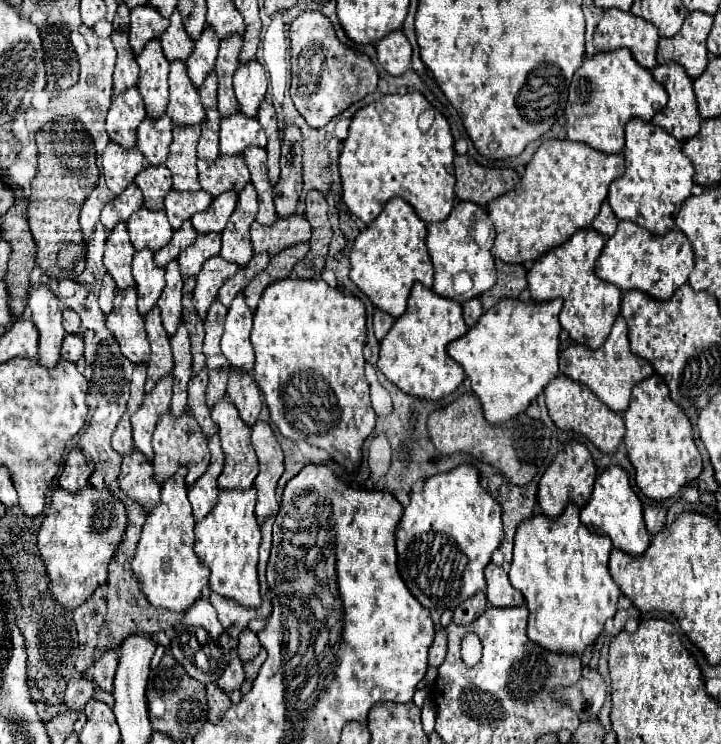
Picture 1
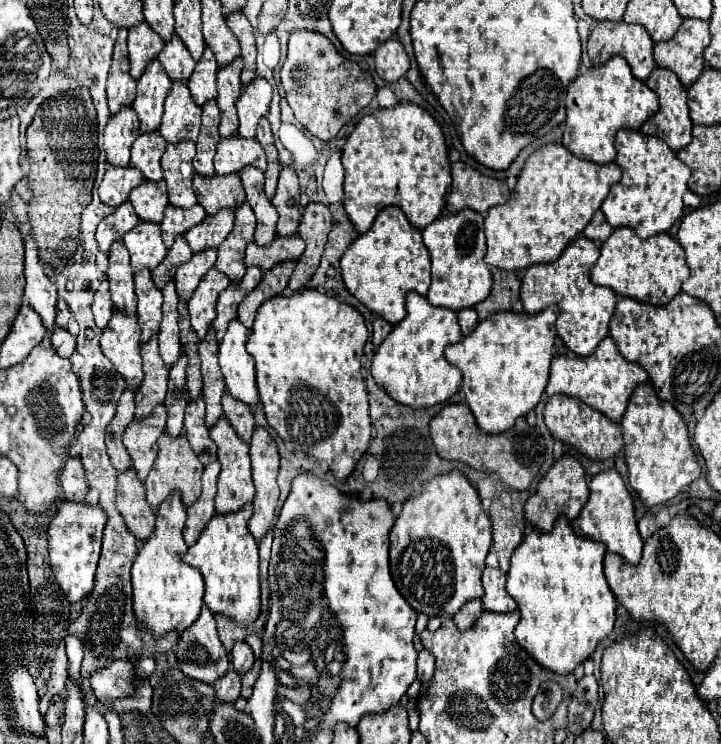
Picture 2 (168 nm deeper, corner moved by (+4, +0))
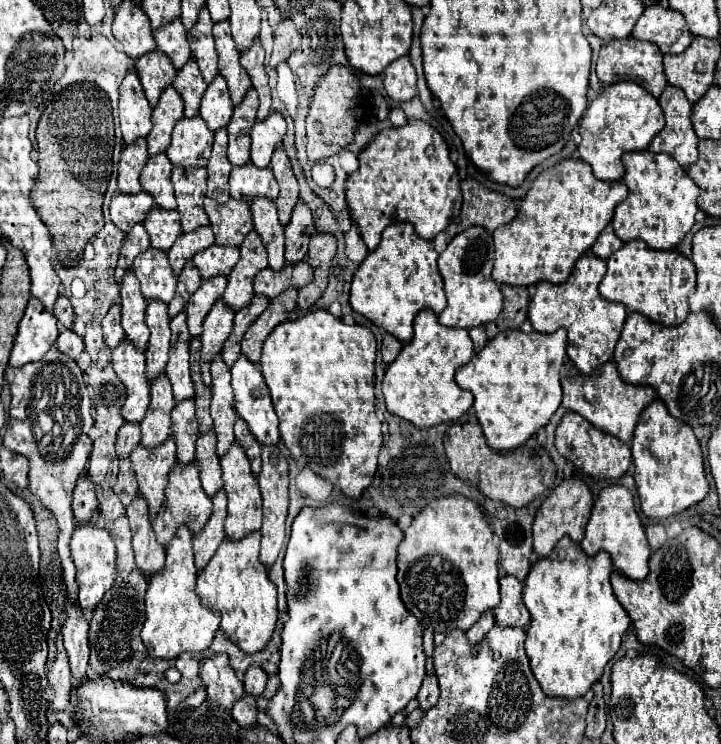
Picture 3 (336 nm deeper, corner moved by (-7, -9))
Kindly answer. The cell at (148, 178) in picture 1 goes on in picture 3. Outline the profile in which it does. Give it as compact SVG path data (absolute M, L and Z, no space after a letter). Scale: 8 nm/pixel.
M158 207L152 213L148 213L144 227L150 235L150 245L160 251L168 251L182 233L178 211L164 211Z

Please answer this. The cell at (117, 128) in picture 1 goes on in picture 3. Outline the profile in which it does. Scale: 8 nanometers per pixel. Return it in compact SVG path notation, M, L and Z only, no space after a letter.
M140 137L132 145L124 147L122 157L120 157L120 167L118 167L118 191L124 195L136 195L142 191L140 187L140 171L148 161L146 153L146 139Z

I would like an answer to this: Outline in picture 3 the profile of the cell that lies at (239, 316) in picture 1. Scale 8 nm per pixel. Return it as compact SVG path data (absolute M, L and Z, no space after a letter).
M240 355L240 359L236 361L236 365L232 367L232 391L234 391L234 409L236 409L238 417L248 423L248 429L250 429L250 433L258 439L258 443L260 443L260 445L276 445L276 443L280 441L278 417L276 417L276 413L274 413L268 387L264 385L264 377L262 377L258 365L250 363L250 361L248 361L246 357L242 357L242 355Z

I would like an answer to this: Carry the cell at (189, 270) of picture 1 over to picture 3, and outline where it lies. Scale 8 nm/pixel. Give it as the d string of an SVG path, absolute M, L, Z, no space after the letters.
M212 277L212 281L204 281L202 287L190 297L186 315L188 315L188 329L192 337L198 337L202 333L202 323L206 315L210 313L212 305L222 299L222 293L226 289L224 277Z

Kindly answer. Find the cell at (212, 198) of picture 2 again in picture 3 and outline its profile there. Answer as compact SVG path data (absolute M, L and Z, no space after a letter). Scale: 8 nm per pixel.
M206 197L204 211L210 219L216 245L242 245L244 237L252 231L252 215L246 201L230 199L228 203L220 205Z

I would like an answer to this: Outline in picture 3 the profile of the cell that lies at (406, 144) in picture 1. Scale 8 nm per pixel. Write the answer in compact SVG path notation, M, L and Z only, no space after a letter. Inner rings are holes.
M408 121L404 127L382 129L358 159L360 169L346 179L346 205L368 251L378 247L380 235L390 223L412 223L416 233L428 241L448 227L454 199L460 197L460 179L448 157L446 141L434 127L424 121ZM400 141L404 141L402 147Z

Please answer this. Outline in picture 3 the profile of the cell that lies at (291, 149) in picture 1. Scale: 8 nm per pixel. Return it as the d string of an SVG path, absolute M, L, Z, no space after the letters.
M298 201L292 213L292 219L286 225L286 263L288 265L294 265L306 259L308 241L314 233L316 233L316 227L314 227L312 213L308 205Z

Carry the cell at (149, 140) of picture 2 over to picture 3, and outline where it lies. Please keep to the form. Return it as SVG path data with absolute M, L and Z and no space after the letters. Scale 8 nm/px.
M160 153L158 157L150 157L140 173L142 191L152 195L160 209L176 209L176 197L170 183L170 171L172 171L172 163L168 161L166 153Z

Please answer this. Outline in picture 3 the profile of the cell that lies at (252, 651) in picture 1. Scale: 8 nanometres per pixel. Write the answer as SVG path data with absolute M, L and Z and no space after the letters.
M262 667L248 669L248 673L244 673L244 689L246 689L246 693L250 693L254 697L262 695L262 691L266 687L266 679L268 679L268 675L262 671Z

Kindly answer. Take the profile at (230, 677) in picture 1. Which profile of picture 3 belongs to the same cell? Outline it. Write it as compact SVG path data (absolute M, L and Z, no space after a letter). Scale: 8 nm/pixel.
M244 695L234 707L232 707L232 717L238 725L242 727L254 727L256 725L256 697Z

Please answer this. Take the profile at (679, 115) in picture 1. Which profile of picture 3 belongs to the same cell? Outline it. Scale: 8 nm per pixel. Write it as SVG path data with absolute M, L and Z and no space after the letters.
M666 85L658 103L664 111L666 125L650 141L648 151L666 153L674 157L684 169L688 169L698 159L698 137L690 121L692 105L688 103L684 91L672 85Z

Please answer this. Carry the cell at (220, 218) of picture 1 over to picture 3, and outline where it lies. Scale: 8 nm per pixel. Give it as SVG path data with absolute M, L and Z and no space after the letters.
M212 245L210 249L204 249L204 253L198 253L192 263L200 271L202 279L210 279L216 275L228 277L234 265L240 259L238 247L224 247L224 245Z

